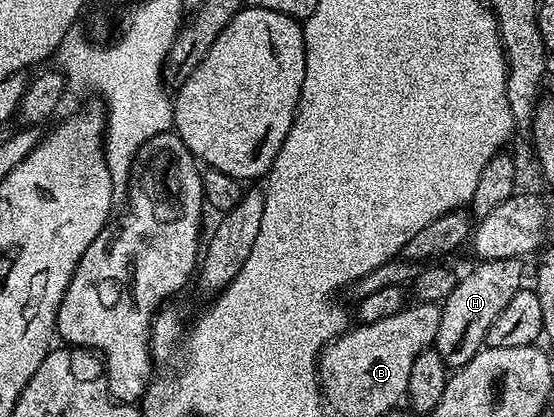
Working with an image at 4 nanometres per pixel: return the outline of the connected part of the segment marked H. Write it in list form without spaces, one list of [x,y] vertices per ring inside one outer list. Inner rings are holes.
[[[520,259],[483,260],[474,263],[474,268],[458,279],[450,296],[440,305],[442,318],[439,321],[435,347],[450,369],[462,368],[486,347],[485,335],[489,332],[491,322],[499,318],[503,306],[507,306],[507,302],[511,302],[511,298],[515,298],[515,294],[526,283],[525,268],[521,264],[524,263]]]

